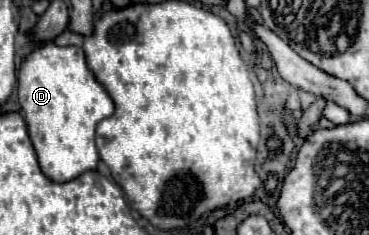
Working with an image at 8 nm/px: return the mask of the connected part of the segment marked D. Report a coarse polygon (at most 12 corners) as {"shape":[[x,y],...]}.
{"shape":[[35,48],[17,90],[41,172],[99,164],[115,108],[83,50]]}

